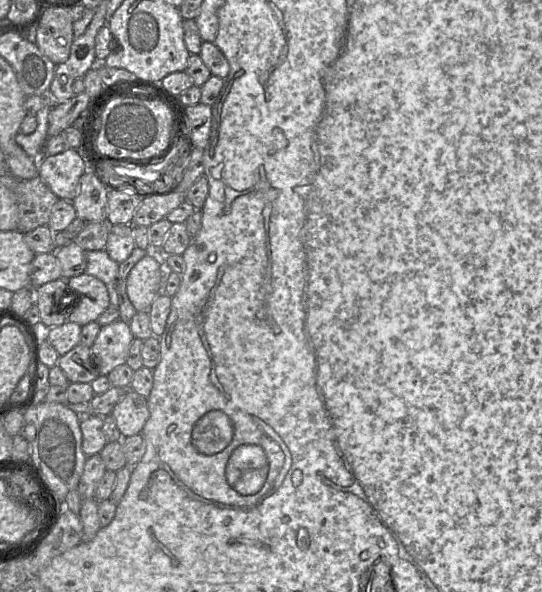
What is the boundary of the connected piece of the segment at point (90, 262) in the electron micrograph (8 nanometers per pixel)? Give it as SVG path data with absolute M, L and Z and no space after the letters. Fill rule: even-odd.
M105 249L86 251L85 273L99 278L107 287L110 305L119 309L117 279L119 263L113 260Z

